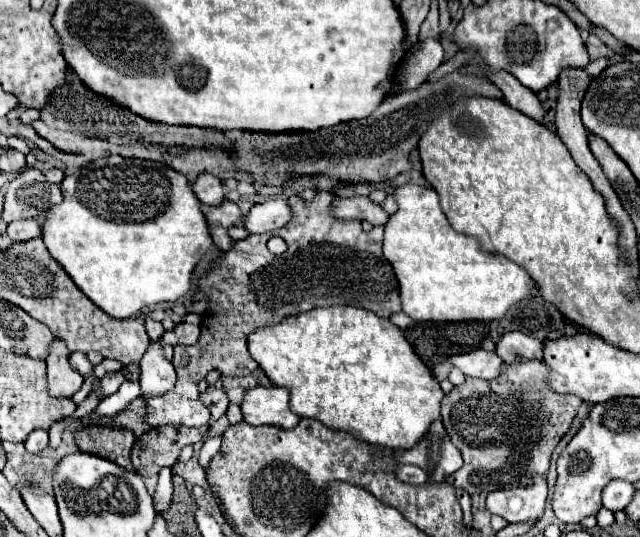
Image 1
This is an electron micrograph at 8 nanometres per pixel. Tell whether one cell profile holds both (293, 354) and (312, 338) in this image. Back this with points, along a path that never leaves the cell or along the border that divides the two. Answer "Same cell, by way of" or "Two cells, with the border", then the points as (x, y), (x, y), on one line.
Same cell, by way of (294, 355)

